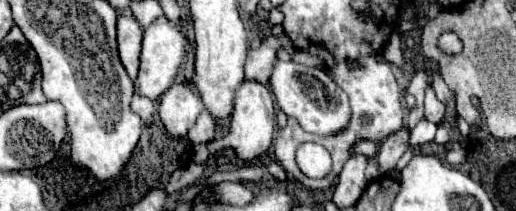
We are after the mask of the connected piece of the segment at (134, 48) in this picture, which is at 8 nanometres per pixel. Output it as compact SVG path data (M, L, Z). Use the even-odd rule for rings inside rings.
M118 16L118 54L120 54L120 62L124 64L124 68L132 80L138 74L140 42L142 42L142 26L138 24L138 20L134 16Z

